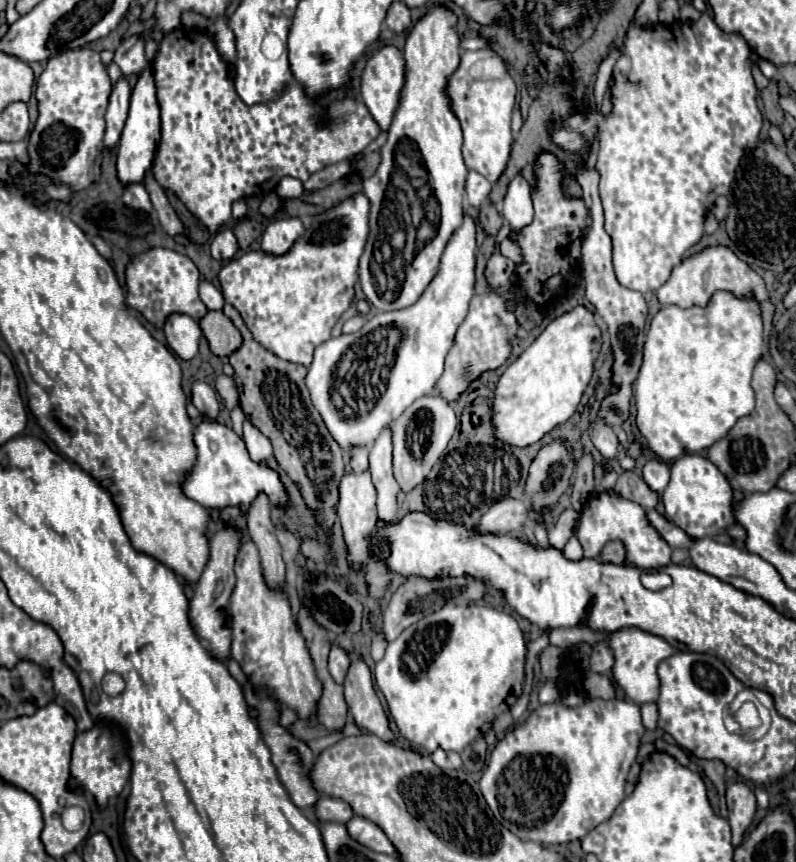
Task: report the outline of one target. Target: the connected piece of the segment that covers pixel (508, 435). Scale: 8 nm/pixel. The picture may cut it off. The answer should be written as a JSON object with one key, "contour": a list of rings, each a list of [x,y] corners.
{"contour":[[[576,306],[570,312],[554,318],[500,376],[494,390],[490,418],[494,438],[504,446],[526,448],[540,442],[544,434],[552,432],[558,424],[570,420],[592,378],[598,350],[600,328],[594,314],[584,306]]]}

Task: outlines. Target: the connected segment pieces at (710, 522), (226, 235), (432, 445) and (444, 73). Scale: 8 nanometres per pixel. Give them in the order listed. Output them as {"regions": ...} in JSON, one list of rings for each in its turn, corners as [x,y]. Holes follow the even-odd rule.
{"regions":[[[[684,454],[684,458],[678,458],[672,464],[670,484],[660,500],[664,504],[664,516],[684,530],[692,540],[714,538],[736,524],[734,494],[728,480],[720,474],[720,470],[716,470],[716,466],[708,462],[708,458],[698,454]]],[[[224,228],[216,234],[216,238],[212,240],[212,256],[220,262],[230,262],[236,254],[238,254],[238,242],[236,242],[236,236],[232,234],[230,228]]],[[[424,396],[418,398],[404,414],[392,424],[392,440],[394,440],[394,476],[404,492],[412,490],[416,484],[420,484],[426,476],[428,470],[436,464],[436,458],[444,452],[448,446],[454,430],[456,430],[456,414],[450,408],[448,402],[442,398],[432,398]]],[[[434,6],[410,30],[404,48],[408,78],[400,96],[400,110],[396,110],[388,140],[380,148],[378,170],[372,178],[364,180],[364,194],[370,200],[370,236],[358,274],[366,300],[382,312],[406,308],[420,298],[438,270],[448,238],[462,222],[468,170],[462,158],[462,128],[452,112],[452,100],[446,90],[450,76],[460,64],[460,38],[454,26],[456,16],[442,6]],[[394,228],[410,230],[410,234],[406,230],[398,260],[398,250],[392,244]]]]}

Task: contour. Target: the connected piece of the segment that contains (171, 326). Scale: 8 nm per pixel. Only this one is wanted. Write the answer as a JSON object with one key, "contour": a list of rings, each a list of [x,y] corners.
{"contour":[[[172,314],[164,324],[168,346],[180,360],[192,360],[200,352],[202,332],[196,330],[196,324],[198,322],[186,314]]]}

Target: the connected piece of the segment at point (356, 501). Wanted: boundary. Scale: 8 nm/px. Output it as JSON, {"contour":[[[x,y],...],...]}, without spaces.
{"contour":[[[364,470],[360,474],[356,474],[356,472],[344,474],[338,490],[340,490],[338,516],[342,522],[342,530],[344,530],[344,540],[348,544],[348,560],[352,566],[360,566],[368,558],[368,536],[378,518],[376,516],[376,488],[372,484],[370,470]]]}

